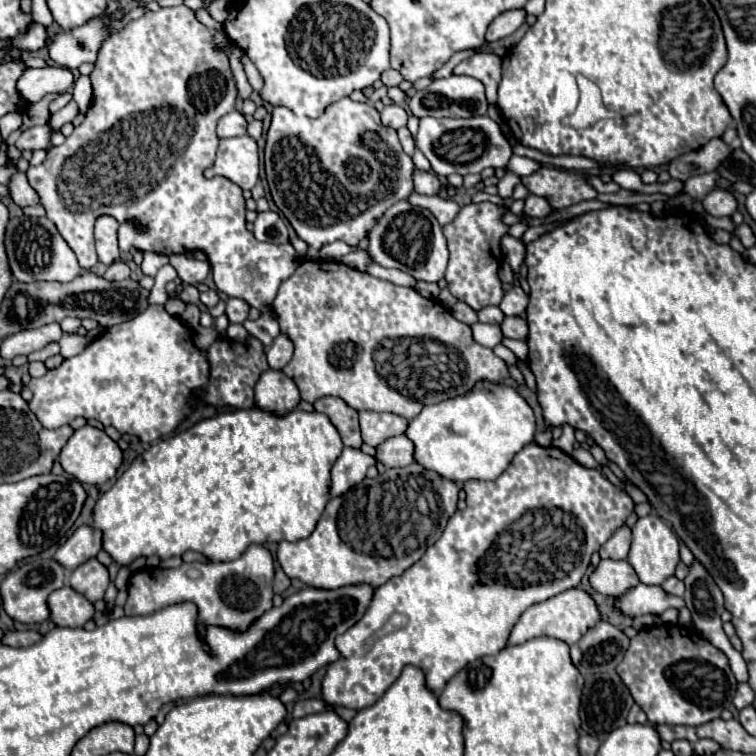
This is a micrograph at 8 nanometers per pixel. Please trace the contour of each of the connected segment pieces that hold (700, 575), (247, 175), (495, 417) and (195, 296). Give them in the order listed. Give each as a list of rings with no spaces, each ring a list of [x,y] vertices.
[[[693,560],[693,564],[689,566],[689,574],[687,574],[687,578],[685,578],[685,596],[683,596],[683,600],[685,600],[685,606],[687,606],[689,612],[691,612],[691,620],[693,620],[695,630],[699,630],[703,638],[707,638],[715,648],[719,648],[721,652],[727,654],[729,664],[731,664],[731,670],[733,670],[737,682],[747,682],[747,680],[749,680],[747,664],[745,664],[743,656],[741,656],[741,652],[733,650],[733,646],[731,646],[727,634],[725,634],[723,628],[721,628],[721,612],[725,610],[725,608],[723,608],[723,594],[721,594],[719,586],[713,582],[711,574],[705,570],[705,566],[701,566],[701,562],[697,562],[697,560]]]
[[[251,136],[223,138],[219,142],[215,174],[229,178],[243,190],[251,190],[259,182],[258,145]]]
[[[479,382],[471,392],[443,400],[433,406],[425,406],[417,418],[413,418],[407,426],[405,436],[415,444],[413,456],[415,462],[425,466],[425,470],[433,470],[441,474],[441,478],[449,478],[451,482],[467,482],[467,480],[493,480],[497,478],[513,460],[513,456],[535,436],[535,416],[529,404],[513,390],[505,386],[493,386],[483,390],[485,382]]]
[[[185,286],[181,294],[171,294],[171,296],[177,296],[183,302],[191,302],[191,304],[197,304],[199,306],[199,290],[195,286]]]

